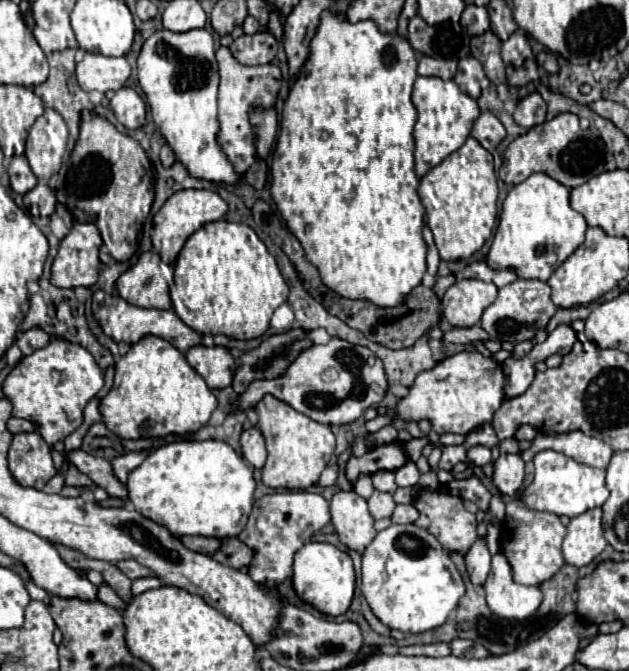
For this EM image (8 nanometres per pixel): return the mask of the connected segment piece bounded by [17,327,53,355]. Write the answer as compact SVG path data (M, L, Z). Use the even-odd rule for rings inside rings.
M35 327L35 329L29 329L29 331L21 333L19 339L17 339L17 345L19 345L19 349L23 351L23 355L29 355L29 353L33 353L35 349L45 347L51 339L53 339L53 337L49 337L49 333L45 333L43 329L37 329L37 327Z

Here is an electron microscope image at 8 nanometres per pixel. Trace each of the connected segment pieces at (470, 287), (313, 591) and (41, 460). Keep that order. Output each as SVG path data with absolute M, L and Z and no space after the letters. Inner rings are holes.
M461 279L451 285L443 299L443 317L453 327L473 327L479 323L481 313L497 297L497 287L479 279Z
M307 543L295 553L295 563L293 563L293 587L297 595L311 603L317 611L337 617L343 615L353 599L355 591L355 571L351 557L337 549L331 543Z
M37 431L13 435L9 449L9 471L19 485L33 489L43 489L55 475L51 447Z

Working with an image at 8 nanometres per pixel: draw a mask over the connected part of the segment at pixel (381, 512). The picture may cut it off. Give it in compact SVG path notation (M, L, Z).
M373 491L373 495L369 497L369 511L375 519L383 519L383 517L391 517L393 509L395 509L395 501L391 493L383 493L383 491Z

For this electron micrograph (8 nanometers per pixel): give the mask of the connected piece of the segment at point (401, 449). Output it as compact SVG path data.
M385 443L373 449L367 449L363 457L351 455L345 465L345 477L353 485L359 475L373 475L377 471L397 471L407 463L407 449L403 443Z

